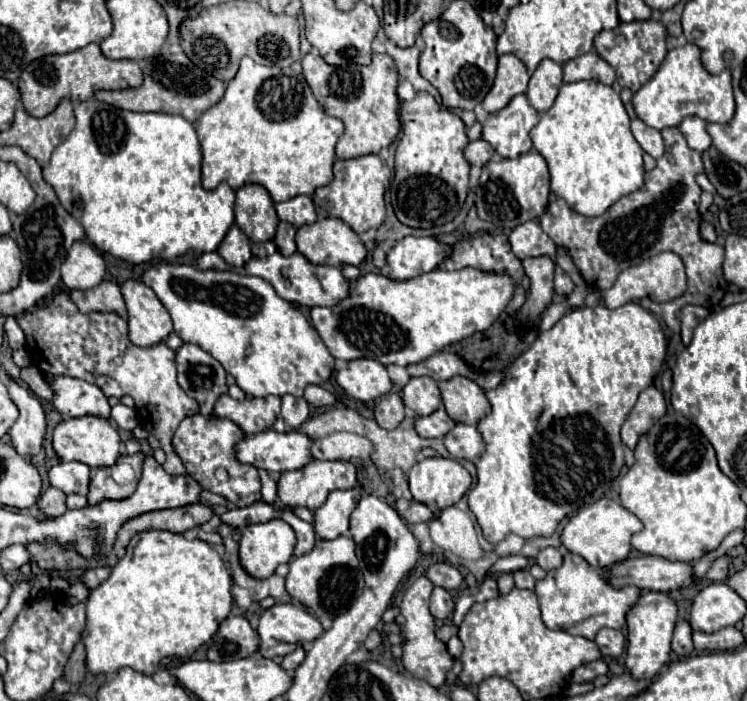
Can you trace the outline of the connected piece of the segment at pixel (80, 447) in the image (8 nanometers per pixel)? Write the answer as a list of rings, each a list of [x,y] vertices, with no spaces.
[[[84,415],[74,419],[64,419],[54,429],[54,451],[62,461],[80,461],[92,469],[112,467],[120,457],[120,435],[114,423],[104,417]]]

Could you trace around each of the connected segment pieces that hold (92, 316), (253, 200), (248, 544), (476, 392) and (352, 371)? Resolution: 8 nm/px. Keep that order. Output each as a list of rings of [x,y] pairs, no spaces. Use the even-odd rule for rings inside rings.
[[[60,291],[44,309],[26,311],[18,325],[26,335],[26,349],[34,365],[42,373],[78,377],[96,383],[106,397],[130,395],[136,403],[140,421],[152,425],[156,441],[148,441],[152,449],[164,449],[166,463],[162,465],[170,475],[184,475],[186,469],[172,447],[172,435],[178,423],[198,411],[198,403],[188,397],[176,381],[174,351],[164,343],[150,347],[136,347],[128,339],[126,319],[118,313],[80,313],[66,291]]]
[[[244,185],[236,191],[236,225],[256,243],[270,241],[276,233],[278,215],[270,193],[262,185]]]
[[[270,519],[246,527],[240,537],[240,563],[256,579],[274,573],[276,565],[288,563],[296,545],[296,535],[284,519]]]
[[[456,375],[450,381],[438,383],[438,387],[446,413],[454,423],[478,425],[478,421],[492,411],[484,391],[466,377]]]
[[[374,359],[348,361],[342,369],[338,369],[336,381],[346,395],[364,403],[382,397],[392,389],[392,379],[388,377],[386,367]]]

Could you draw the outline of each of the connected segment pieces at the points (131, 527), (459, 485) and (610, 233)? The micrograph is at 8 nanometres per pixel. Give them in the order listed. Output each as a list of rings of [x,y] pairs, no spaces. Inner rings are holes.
[[[194,503],[188,507],[178,507],[178,509],[168,509],[168,511],[150,511],[150,513],[138,515],[134,519],[128,519],[122,525],[122,529],[118,531],[118,539],[116,539],[112,555],[122,559],[130,539],[140,531],[166,529],[172,533],[184,533],[192,527],[206,523],[210,517],[212,517],[212,509],[204,503]]]
[[[430,457],[416,463],[410,473],[410,493],[432,511],[456,505],[470,489],[470,473],[454,459]]]
[[[666,127],[660,133],[666,143],[666,155],[658,159],[658,167],[646,171],[646,181],[642,189],[622,197],[600,217],[584,217],[570,209],[564,199],[554,199],[548,205],[546,213],[540,217],[540,227],[550,235],[556,247],[566,249],[566,253],[572,257],[578,271],[586,279],[586,283],[594,289],[612,287],[624,269],[636,267],[662,251],[676,253],[686,265],[688,275],[686,295],[670,303],[650,305],[648,309],[660,315],[666,321],[666,325],[674,333],[678,333],[680,327],[676,327],[678,323],[676,319],[680,315],[680,309],[684,305],[700,305],[708,309],[718,305],[724,293],[728,291],[728,281],[724,279],[722,273],[724,249],[716,243],[704,241],[698,233],[700,227],[698,203],[702,189],[694,177],[696,173],[702,171],[700,153],[688,147],[678,127]]]

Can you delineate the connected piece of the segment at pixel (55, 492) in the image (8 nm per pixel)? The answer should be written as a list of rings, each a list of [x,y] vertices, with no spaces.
[[[48,487],[42,493],[40,501],[38,501],[38,509],[44,515],[48,515],[48,517],[60,517],[60,515],[64,515],[66,509],[68,509],[66,507],[66,493],[60,491],[60,489],[56,489],[56,487]]]

